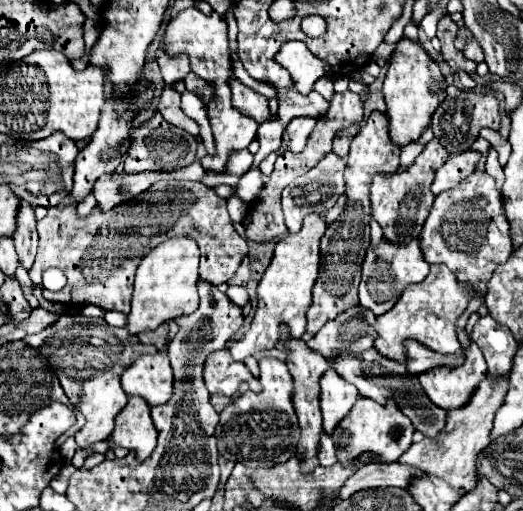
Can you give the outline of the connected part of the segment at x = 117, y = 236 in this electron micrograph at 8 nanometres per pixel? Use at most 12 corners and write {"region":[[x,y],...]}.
{"region":[[197,181],[107,213],[65,197],[29,269],[67,275],[47,301],[129,313],[141,257],[191,235],[199,277],[227,283],[247,241]]}

